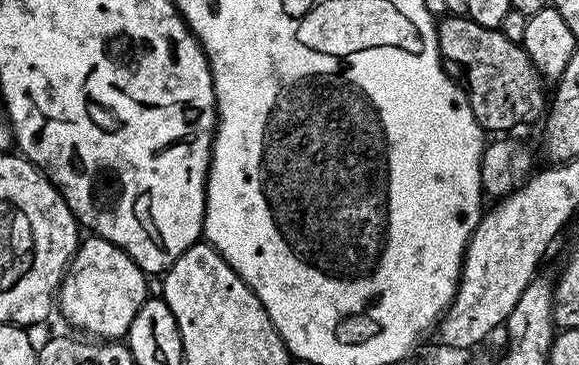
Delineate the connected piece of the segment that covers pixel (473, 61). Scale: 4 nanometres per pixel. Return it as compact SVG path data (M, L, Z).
M443 16L436 26L436 40L444 71L464 91L474 119L486 133L508 133L521 122L539 120L546 111L544 81L519 43L507 40L499 28L480 26L468 16Z

